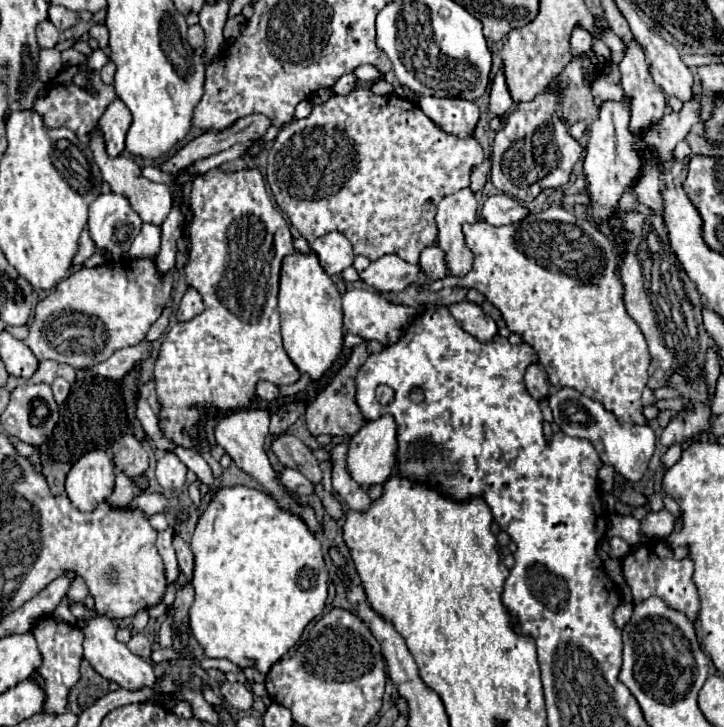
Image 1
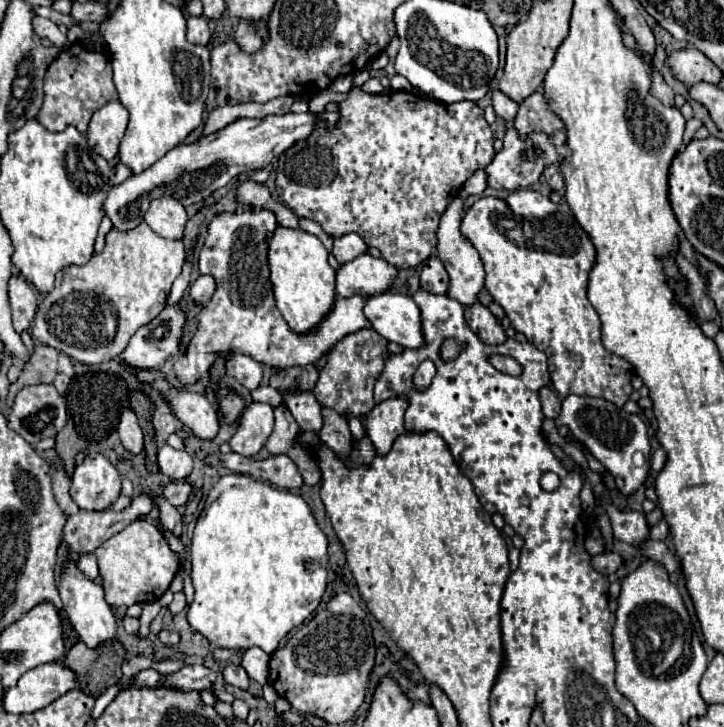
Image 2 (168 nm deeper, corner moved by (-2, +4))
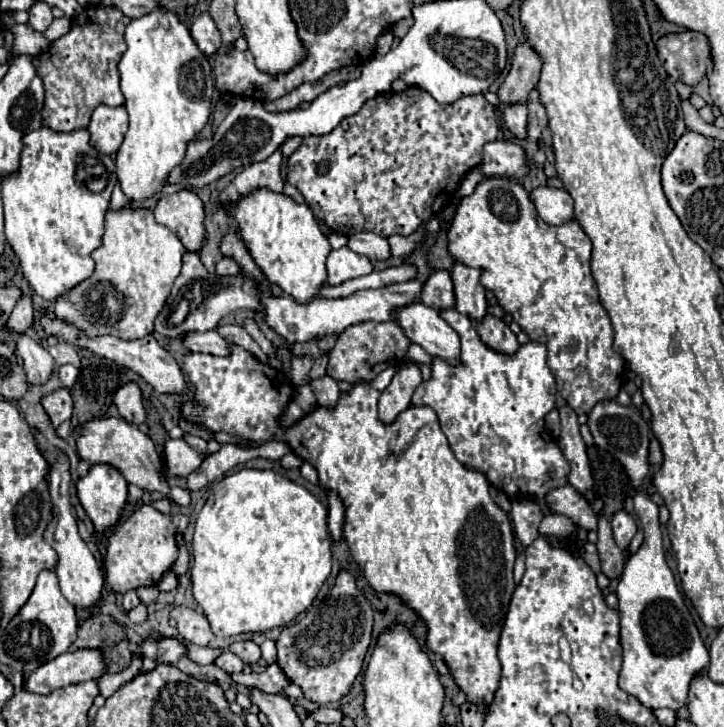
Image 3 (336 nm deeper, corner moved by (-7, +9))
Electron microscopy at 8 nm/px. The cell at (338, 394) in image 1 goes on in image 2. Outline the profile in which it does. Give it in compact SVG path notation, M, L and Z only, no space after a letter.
M362 328L358 332L344 336L340 342L332 346L328 354L328 364L320 370L320 378L312 390L318 404L326 408L334 408L342 418L350 414L358 420L364 420L366 414L374 408L372 388L374 388L374 380L384 368L386 356L388 356L386 340L372 328Z

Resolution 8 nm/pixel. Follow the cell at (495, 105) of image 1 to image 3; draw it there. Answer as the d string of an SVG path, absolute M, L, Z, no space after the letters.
M507 105L503 107L503 123L517 139L527 137L527 107L525 105Z

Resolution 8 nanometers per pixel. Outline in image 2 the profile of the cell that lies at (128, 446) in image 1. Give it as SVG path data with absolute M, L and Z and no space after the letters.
M132 410L122 412L120 424L118 424L118 436L120 436L120 442L122 442L124 450L130 456L136 456L136 454L140 454L144 450L142 448L142 430L140 430L136 414Z

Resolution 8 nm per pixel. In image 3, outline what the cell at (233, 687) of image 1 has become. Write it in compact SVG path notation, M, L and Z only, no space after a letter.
M237 641L237 643L233 643L233 645L229 645L229 649L233 651L233 653L237 653L245 663L249 663L249 665L253 665L253 663L257 663L259 659L261 659L261 649L259 649L259 645L257 643L253 643L253 641Z

